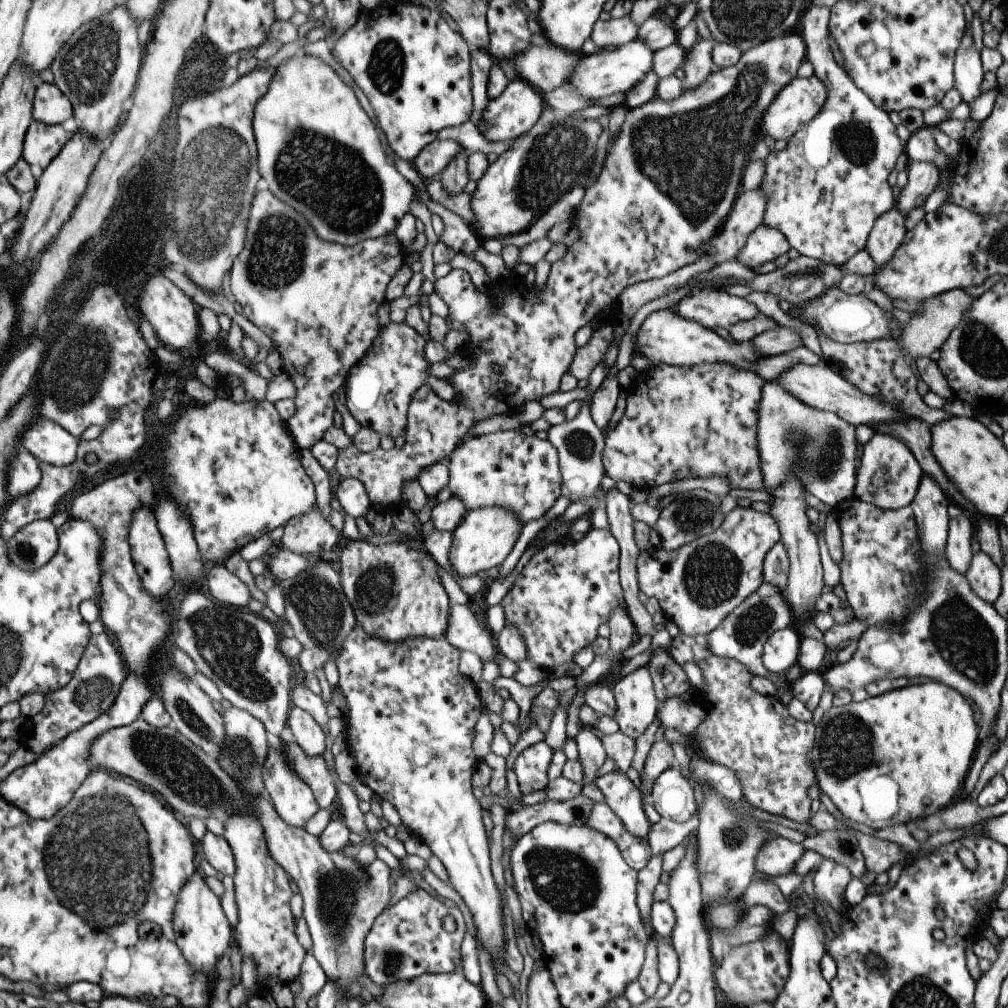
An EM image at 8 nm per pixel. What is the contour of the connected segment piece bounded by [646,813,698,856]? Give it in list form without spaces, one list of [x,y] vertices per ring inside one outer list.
[[[697,813],[683,823],[661,818],[659,822],[651,825],[647,832],[647,846],[653,856],[670,851],[687,837],[695,832],[698,826]]]

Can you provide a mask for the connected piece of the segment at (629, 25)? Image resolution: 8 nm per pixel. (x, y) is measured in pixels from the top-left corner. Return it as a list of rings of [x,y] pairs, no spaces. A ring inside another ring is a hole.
[[[629,14],[615,20],[598,19],[593,24],[590,39],[597,48],[608,50],[632,42],[637,36],[637,28],[639,24],[633,23]]]

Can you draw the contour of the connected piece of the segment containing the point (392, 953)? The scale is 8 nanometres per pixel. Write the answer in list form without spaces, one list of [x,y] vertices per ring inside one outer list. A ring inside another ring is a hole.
[[[425,886],[416,888],[398,902],[389,905],[373,922],[363,942],[365,975],[377,986],[385,987],[401,980],[413,980],[431,973],[449,973],[462,967],[460,946],[466,927],[457,907],[447,908]],[[451,916],[455,930],[445,932],[441,919]]]

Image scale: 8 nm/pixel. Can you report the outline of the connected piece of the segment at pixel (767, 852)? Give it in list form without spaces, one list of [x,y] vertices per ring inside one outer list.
[[[777,837],[765,840],[755,856],[755,871],[771,877],[793,872],[795,863],[801,858],[805,848],[786,838]]]

